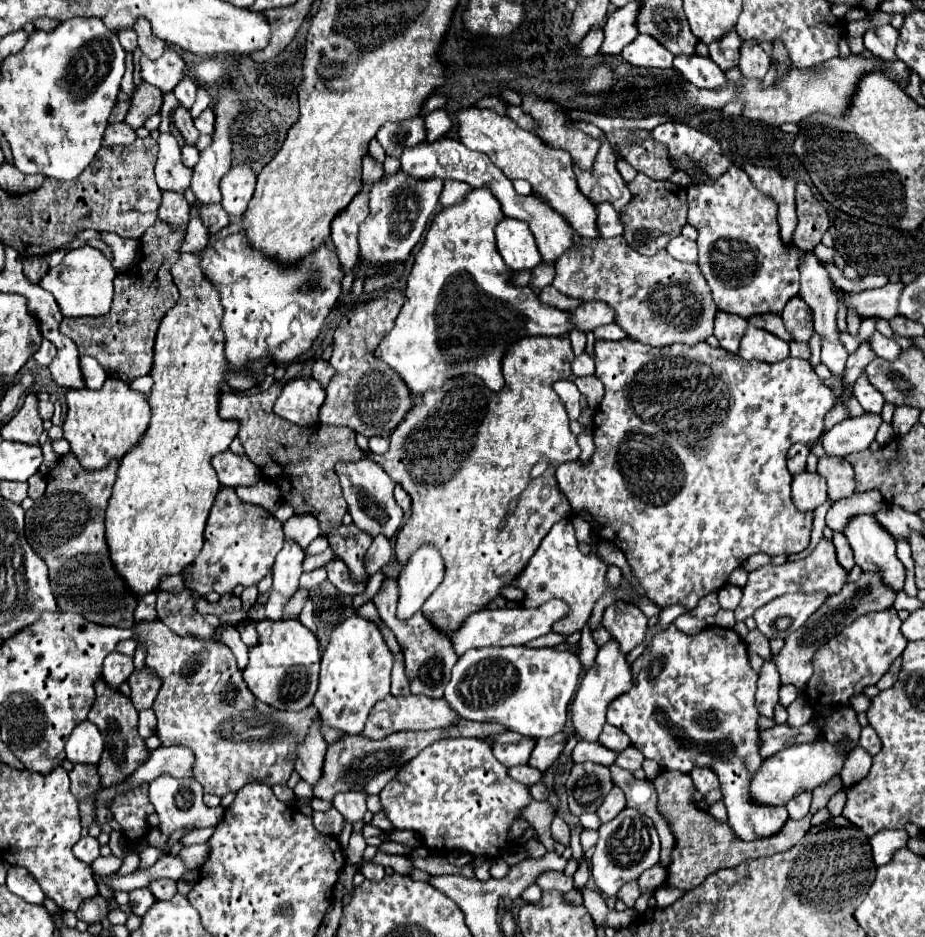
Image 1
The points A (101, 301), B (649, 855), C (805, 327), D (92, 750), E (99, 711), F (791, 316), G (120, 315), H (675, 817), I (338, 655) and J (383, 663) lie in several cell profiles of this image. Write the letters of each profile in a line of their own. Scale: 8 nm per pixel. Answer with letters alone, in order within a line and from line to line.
A
B
C F
D
E
G
H
I J

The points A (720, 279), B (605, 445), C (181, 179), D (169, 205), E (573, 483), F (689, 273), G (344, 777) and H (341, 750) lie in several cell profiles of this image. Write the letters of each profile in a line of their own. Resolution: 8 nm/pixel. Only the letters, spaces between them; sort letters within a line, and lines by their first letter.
A
B E
C
D
F
G H

